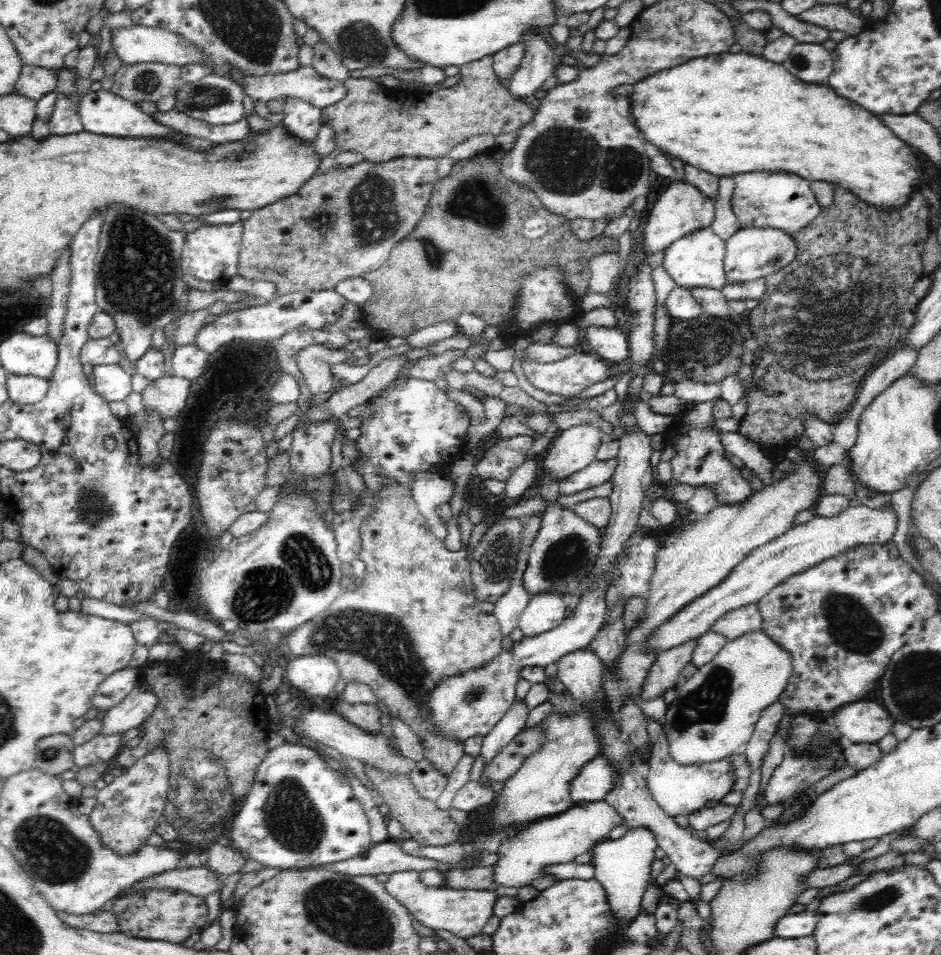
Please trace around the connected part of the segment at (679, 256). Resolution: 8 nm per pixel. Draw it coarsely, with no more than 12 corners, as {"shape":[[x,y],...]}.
{"shape":[[712,227],[664,250],[675,286],[724,286],[725,241]]}

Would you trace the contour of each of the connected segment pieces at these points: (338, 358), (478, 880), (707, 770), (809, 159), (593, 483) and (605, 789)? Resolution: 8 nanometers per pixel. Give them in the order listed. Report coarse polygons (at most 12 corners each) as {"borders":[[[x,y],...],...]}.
{"borders":[[[322,341],[292,357],[313,394],[326,402],[333,386],[330,366],[347,361],[342,349]],[[492,866],[449,869],[442,885],[454,890],[494,888]],[[650,719],[648,789],[668,816],[720,801],[732,786],[730,757],[674,762]],[[743,51],[632,83],[646,142],[713,176],[925,186],[877,115]],[[594,460],[559,482],[559,494],[576,494],[611,480],[617,461]],[[602,755],[568,782],[571,801],[604,801],[614,771]]]}

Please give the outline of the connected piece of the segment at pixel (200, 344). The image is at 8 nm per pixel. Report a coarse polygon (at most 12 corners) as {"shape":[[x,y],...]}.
{"shape":[[335,288],[279,296],[202,324],[209,355],[234,338],[270,342],[322,332],[348,300]]}

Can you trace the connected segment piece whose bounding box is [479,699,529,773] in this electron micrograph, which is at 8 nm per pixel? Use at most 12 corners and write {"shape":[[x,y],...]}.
{"shape":[[516,699],[486,734],[479,753],[482,773],[525,728],[528,712]]}

